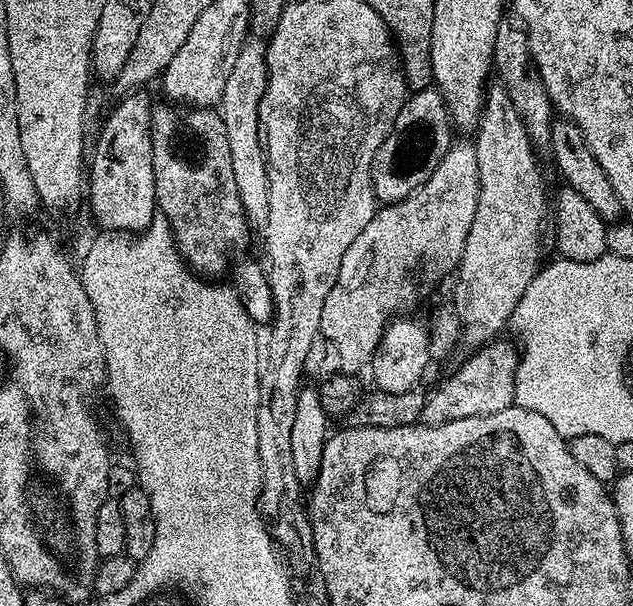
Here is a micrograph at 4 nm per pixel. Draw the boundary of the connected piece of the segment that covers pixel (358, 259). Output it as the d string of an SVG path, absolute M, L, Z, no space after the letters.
M454 141L449 151L439 160L435 172L411 196L398 202L382 205L374 214L371 224L355 236L351 248L343 252L343 264L339 264L339 276L335 276L335 284L331 292L327 292L327 300L323 300L323 316L321 317L322 339L326 338L337 349L341 357L340 369L349 375L356 375L373 361L373 353L381 338L385 335L385 327L394 316L400 315L404 306L413 302L413 269L425 258L425 278L431 282L443 277L459 264L463 256L463 244L467 244L467 232L471 228L471 220L475 218L475 204L479 200L479 164L477 163L477 147L472 141Z

